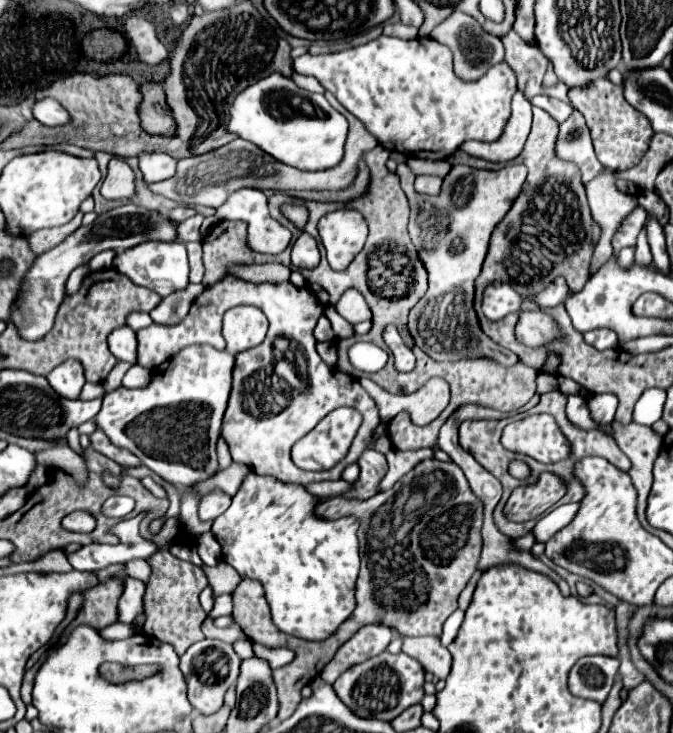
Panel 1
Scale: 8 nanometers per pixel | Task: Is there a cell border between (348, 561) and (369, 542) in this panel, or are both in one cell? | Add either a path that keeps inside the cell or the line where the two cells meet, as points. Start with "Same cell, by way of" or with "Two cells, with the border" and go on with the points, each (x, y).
Two cells, with the border (356, 600), (356, 581), (360, 571), (360, 540), (358, 533), (361, 527), (361, 523), (357, 517), (351, 515), (343, 516), (342, 518), (336, 519)

